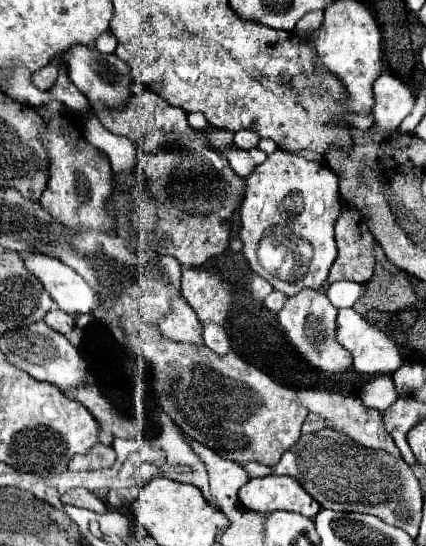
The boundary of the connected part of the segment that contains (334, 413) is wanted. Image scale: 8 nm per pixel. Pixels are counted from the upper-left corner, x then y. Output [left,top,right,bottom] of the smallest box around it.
[299,389,401,459]

